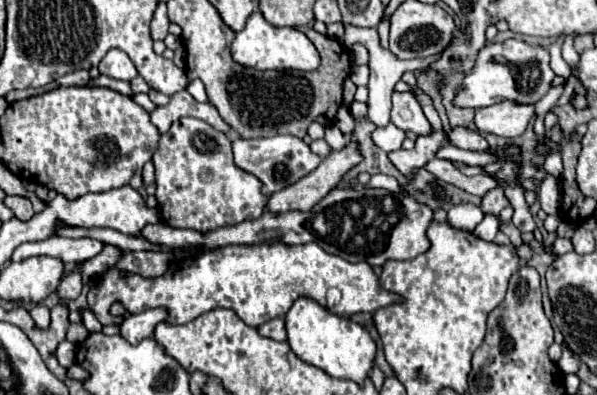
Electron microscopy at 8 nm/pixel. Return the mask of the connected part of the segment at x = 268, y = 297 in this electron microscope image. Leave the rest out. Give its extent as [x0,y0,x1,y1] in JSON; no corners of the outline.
[86,244,400,328]

